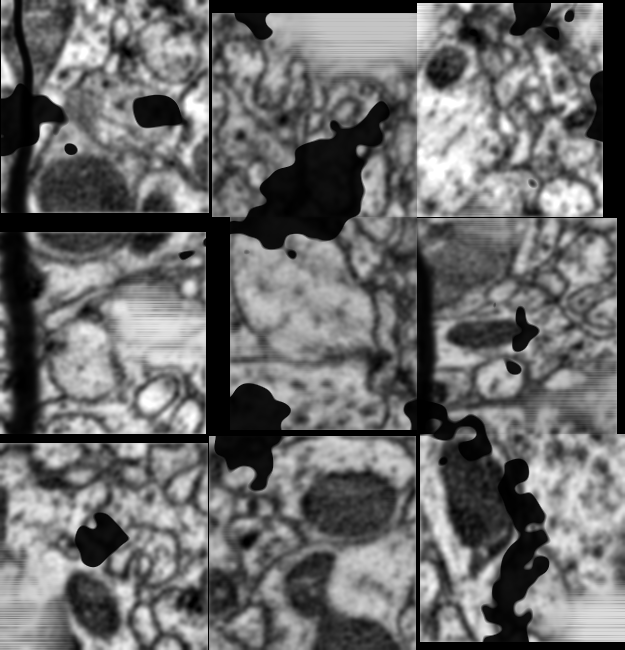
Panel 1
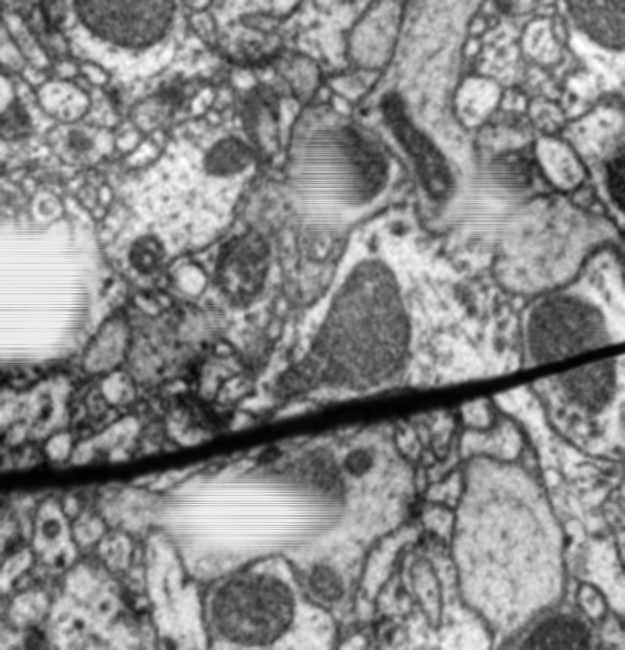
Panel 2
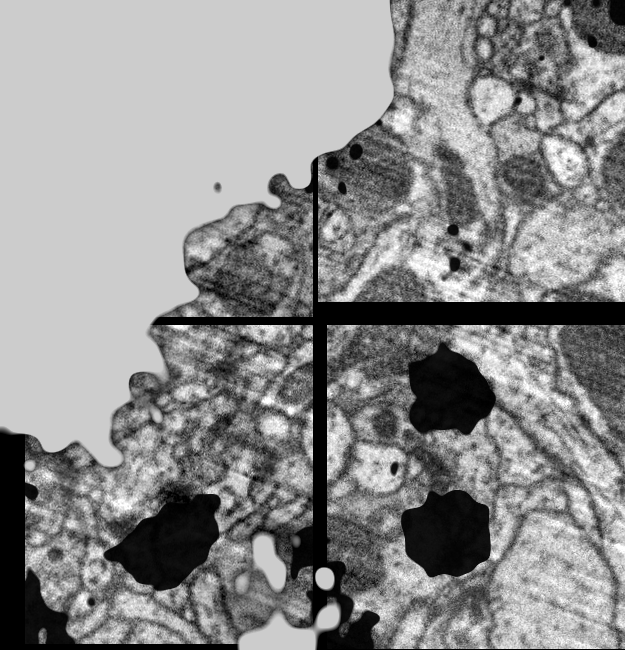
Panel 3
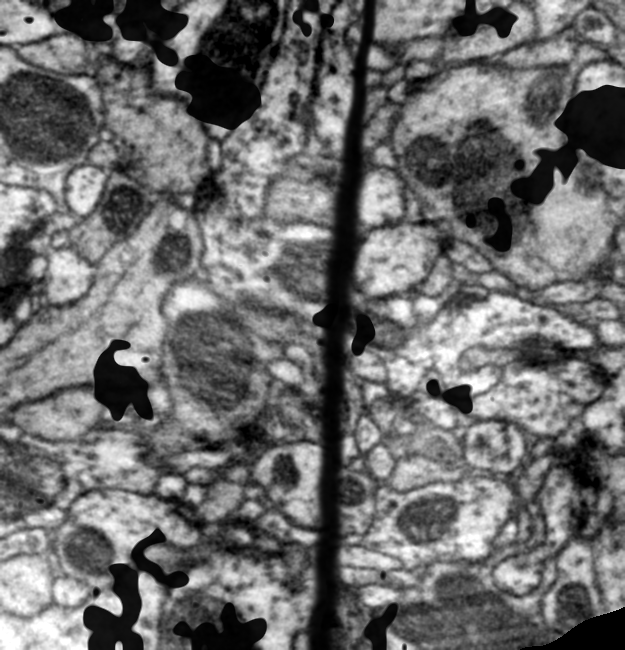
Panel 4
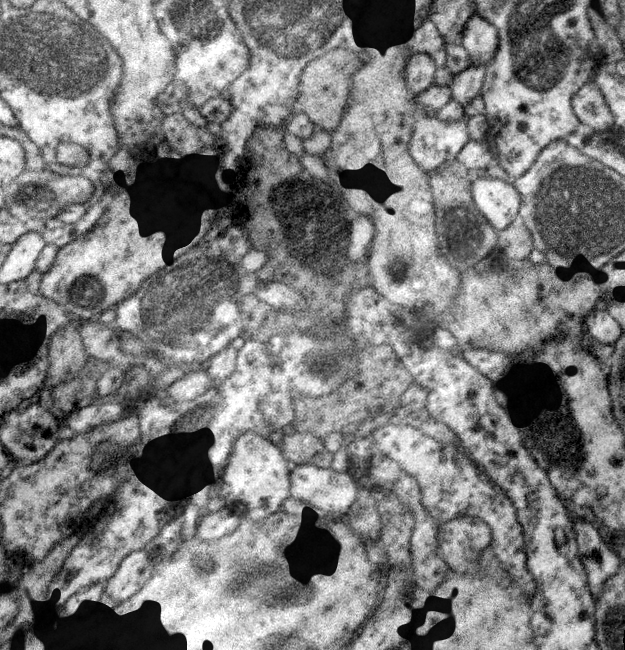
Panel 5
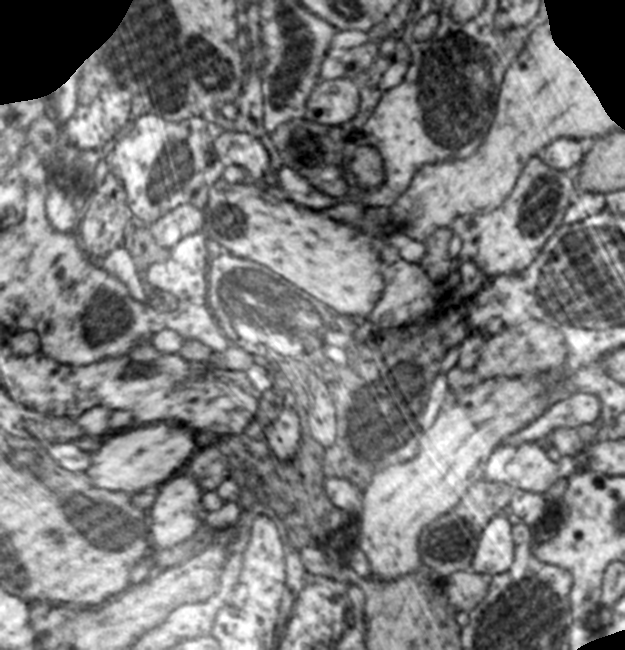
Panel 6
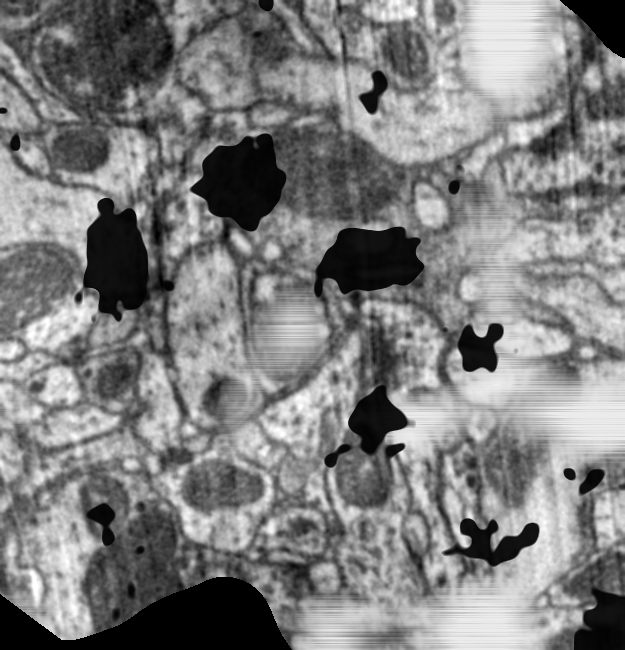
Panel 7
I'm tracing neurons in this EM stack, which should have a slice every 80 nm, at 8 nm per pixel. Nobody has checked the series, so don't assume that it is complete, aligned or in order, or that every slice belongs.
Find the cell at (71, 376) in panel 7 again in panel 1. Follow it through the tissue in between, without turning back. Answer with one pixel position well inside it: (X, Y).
(565, 199)

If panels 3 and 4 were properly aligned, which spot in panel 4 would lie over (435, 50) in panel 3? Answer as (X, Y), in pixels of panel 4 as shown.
(43, 368)

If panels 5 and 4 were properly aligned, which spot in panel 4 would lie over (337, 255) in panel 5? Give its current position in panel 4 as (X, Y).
(214, 312)

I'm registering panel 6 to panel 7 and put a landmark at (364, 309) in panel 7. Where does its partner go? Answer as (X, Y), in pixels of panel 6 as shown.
(259, 369)

